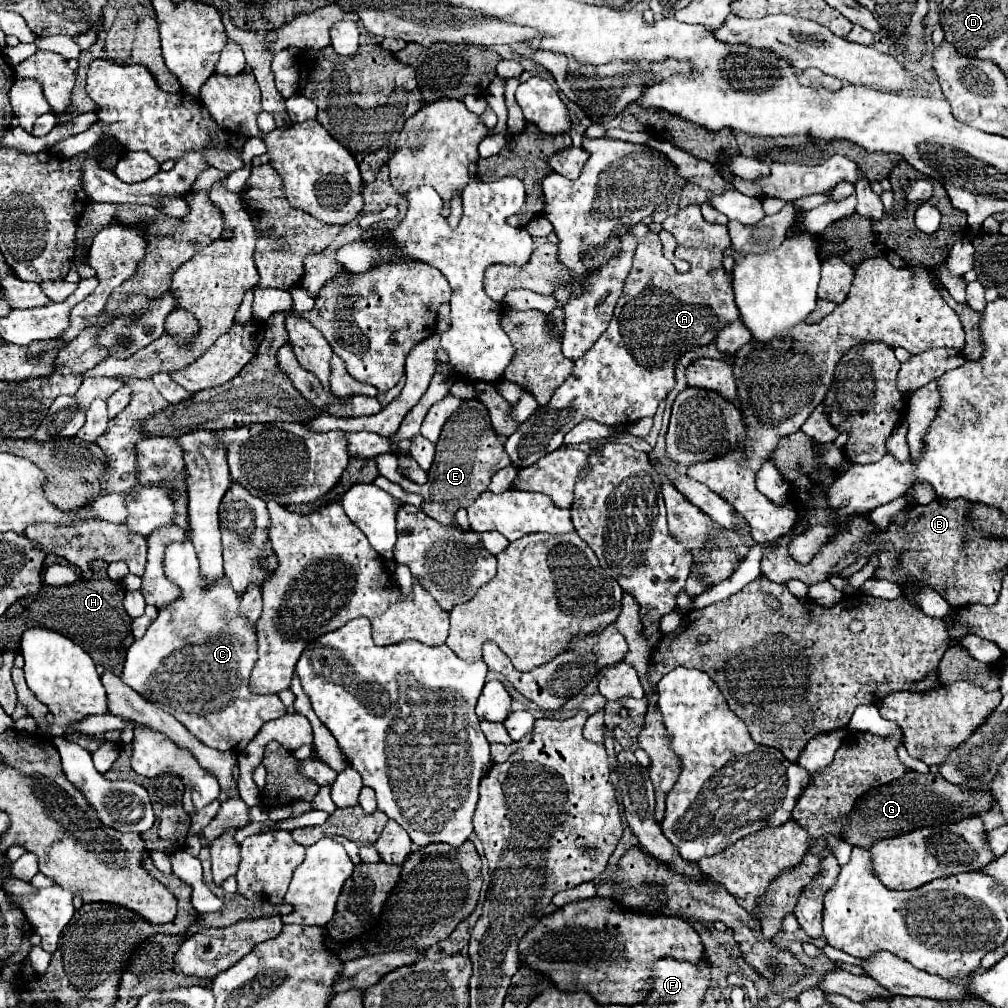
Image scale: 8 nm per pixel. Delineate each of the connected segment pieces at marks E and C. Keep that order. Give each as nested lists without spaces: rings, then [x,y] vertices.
[[[464,400],[462,406],[446,420],[442,434],[436,442],[436,458],[428,472],[428,482],[416,484],[398,473],[398,461],[394,454],[384,453],[375,458],[379,474],[393,480],[408,493],[424,496],[422,510],[438,520],[440,524],[450,524],[450,518],[458,508],[466,508],[474,498],[488,488],[492,476],[510,464],[510,458],[504,450],[504,442],[494,432],[490,424],[488,408],[480,400]]]
[[[173,542],[166,549],[166,576],[182,588],[182,598],[170,606],[161,608],[158,617],[142,638],[136,638],[126,650],[126,662],[120,680],[136,690],[148,702],[154,702],[164,712],[182,722],[200,742],[216,750],[244,750],[248,742],[258,734],[264,722],[286,714],[286,706],[278,696],[258,696],[248,690],[248,676],[258,660],[254,626],[246,626],[238,614],[240,596],[234,594],[230,582],[222,578],[214,586],[202,584],[198,578],[198,560],[190,542]]]

